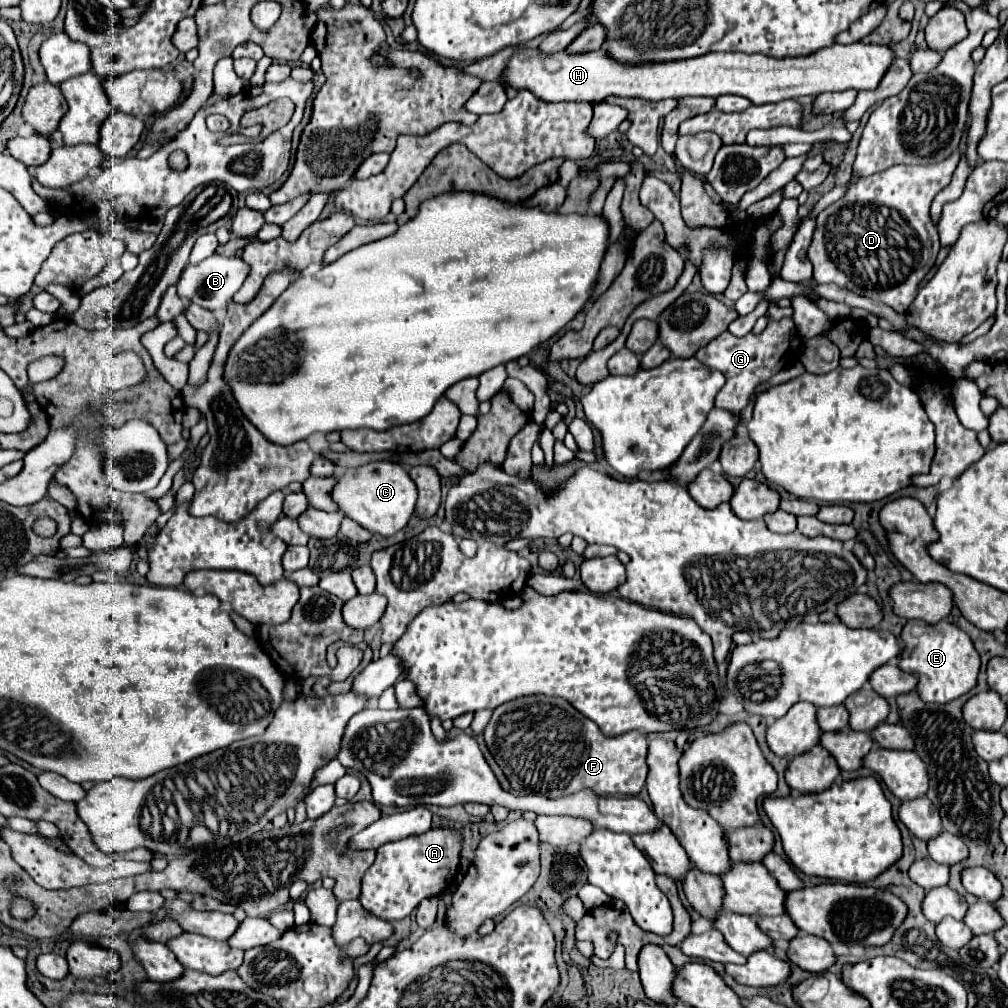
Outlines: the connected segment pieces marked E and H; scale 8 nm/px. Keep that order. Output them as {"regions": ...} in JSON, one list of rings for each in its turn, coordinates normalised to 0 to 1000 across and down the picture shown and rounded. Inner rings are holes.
{"regions":[[[[903,615],[893,631],[893,639],[901,641],[897,653],[893,653],[893,663],[911,673],[911,688],[917,696],[940,698],[968,681],[972,667],[972,649],[968,647],[962,631],[954,627],[948,619],[938,615],[931,619],[919,619],[913,615]]],[[[855,42],[849,44],[825,44],[815,48],[804,56],[794,58],[766,58],[758,54],[734,54],[734,52],[704,52],[698,56],[683,58],[683,60],[667,60],[667,62],[643,62],[643,63],[623,63],[613,62],[603,56],[599,48],[589,52],[565,54],[552,52],[540,54],[536,48],[516,48],[504,60],[496,79],[498,83],[510,89],[526,89],[538,101],[595,101],[603,95],[619,95],[619,97],[641,97],[641,99],[659,99],[659,97],[681,97],[681,95],[706,95],[712,97],[716,93],[732,93],[742,97],[746,103],[766,103],[776,101],[780,97],[792,95],[808,95],[808,91],[835,91],[841,87],[847,89],[869,89],[873,79],[877,77],[881,65],[887,62],[889,54],[883,46],[859,46]]]]}

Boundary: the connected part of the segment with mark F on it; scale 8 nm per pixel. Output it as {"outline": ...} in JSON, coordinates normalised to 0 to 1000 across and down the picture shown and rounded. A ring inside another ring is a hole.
{"outline":[[[520,690],[494,700],[480,724],[480,734],[490,754],[506,774],[508,784],[516,788],[536,788],[542,792],[558,792],[579,782],[595,790],[631,790],[641,778],[643,734],[635,726],[619,726],[615,730],[599,730],[591,716],[577,710],[560,692]]]}

